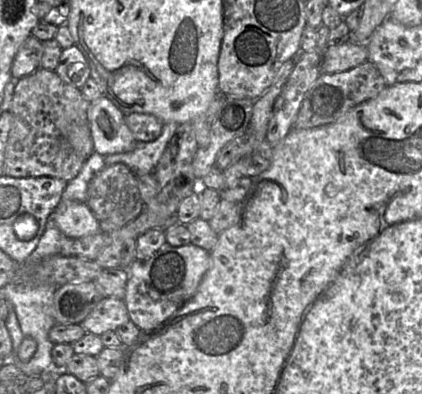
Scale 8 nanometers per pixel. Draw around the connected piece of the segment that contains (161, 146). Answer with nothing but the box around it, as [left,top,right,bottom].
[104,122,178,175]

